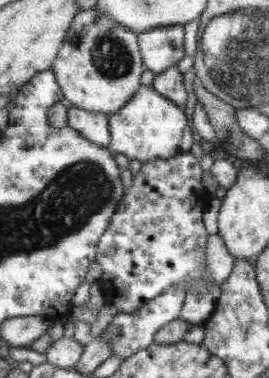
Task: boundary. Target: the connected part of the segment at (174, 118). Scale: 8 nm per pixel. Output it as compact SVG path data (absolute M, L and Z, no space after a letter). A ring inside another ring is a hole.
M142 86L131 102L108 117L112 134L109 149L113 153L124 154L129 159L139 160L142 164L157 159L169 160L179 154L191 152L197 139L183 108L161 96L153 86Z

